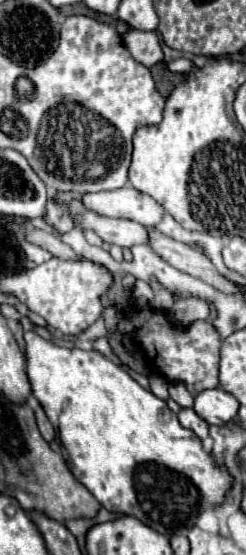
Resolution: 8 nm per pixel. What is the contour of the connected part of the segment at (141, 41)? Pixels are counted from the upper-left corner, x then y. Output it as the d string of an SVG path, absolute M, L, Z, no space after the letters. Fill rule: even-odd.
M130 30L124 34L124 38L130 38L128 46L130 46L130 52L132 56L142 62L144 66L154 66L156 62L162 62L162 48L160 48L160 42L158 38L152 40L150 38L150 32L138 32L138 30ZM154 42L154 48L150 48Z

